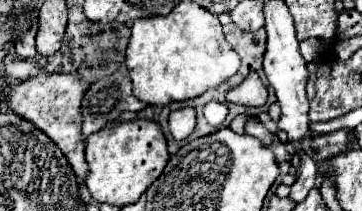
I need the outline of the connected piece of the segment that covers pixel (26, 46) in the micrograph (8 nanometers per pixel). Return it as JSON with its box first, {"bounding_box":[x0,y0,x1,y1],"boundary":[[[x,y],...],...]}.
{"bounding_box":[16,27,38,59],"boundary":[[[30,27],[30,31],[16,43],[16,53],[18,53],[18,57],[22,57],[22,59],[34,59],[34,57],[38,55],[34,37],[36,37],[36,27]]]}

